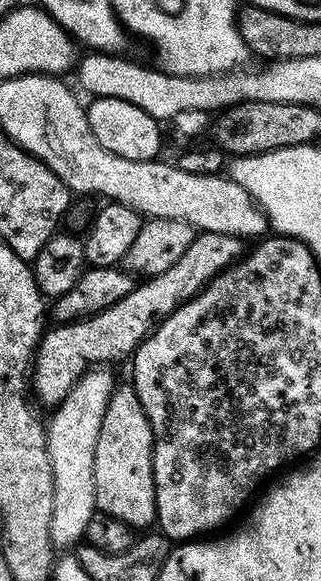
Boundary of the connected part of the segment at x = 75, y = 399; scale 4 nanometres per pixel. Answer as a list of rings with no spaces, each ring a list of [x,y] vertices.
[[[91,369],[78,380],[68,397],[48,419],[46,448],[52,461],[54,474],[54,504],[50,539],[55,548],[73,548],[83,542],[88,521],[92,521],[94,505],[94,478],[92,465],[96,453],[96,437],[100,433],[100,421],[104,421],[104,409],[114,392],[116,380],[106,369]]]

